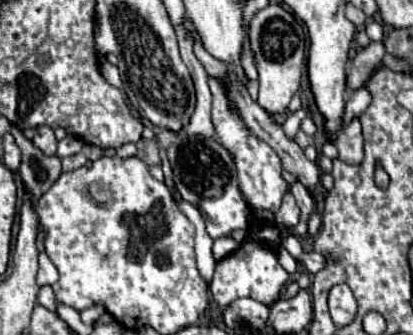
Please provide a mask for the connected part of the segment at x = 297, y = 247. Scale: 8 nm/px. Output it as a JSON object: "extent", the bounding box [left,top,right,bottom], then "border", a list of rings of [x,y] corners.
{"extent":[282,235,302,259],"border":[[[292,235],[284,237],[284,239],[282,239],[282,245],[286,247],[286,251],[288,251],[294,259],[302,259],[302,245],[300,245],[300,241],[298,241],[296,237],[292,237]]]}

